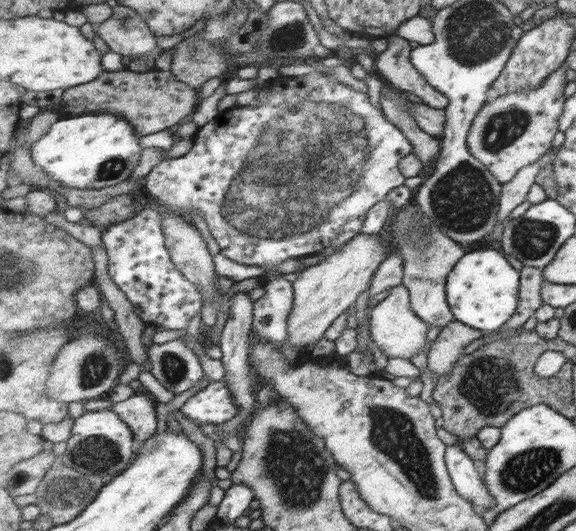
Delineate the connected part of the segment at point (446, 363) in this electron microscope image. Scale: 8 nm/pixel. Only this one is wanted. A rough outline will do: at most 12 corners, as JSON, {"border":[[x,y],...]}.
{"border":[[456,320],[430,344],[428,372],[452,374],[464,348],[485,333]]}

